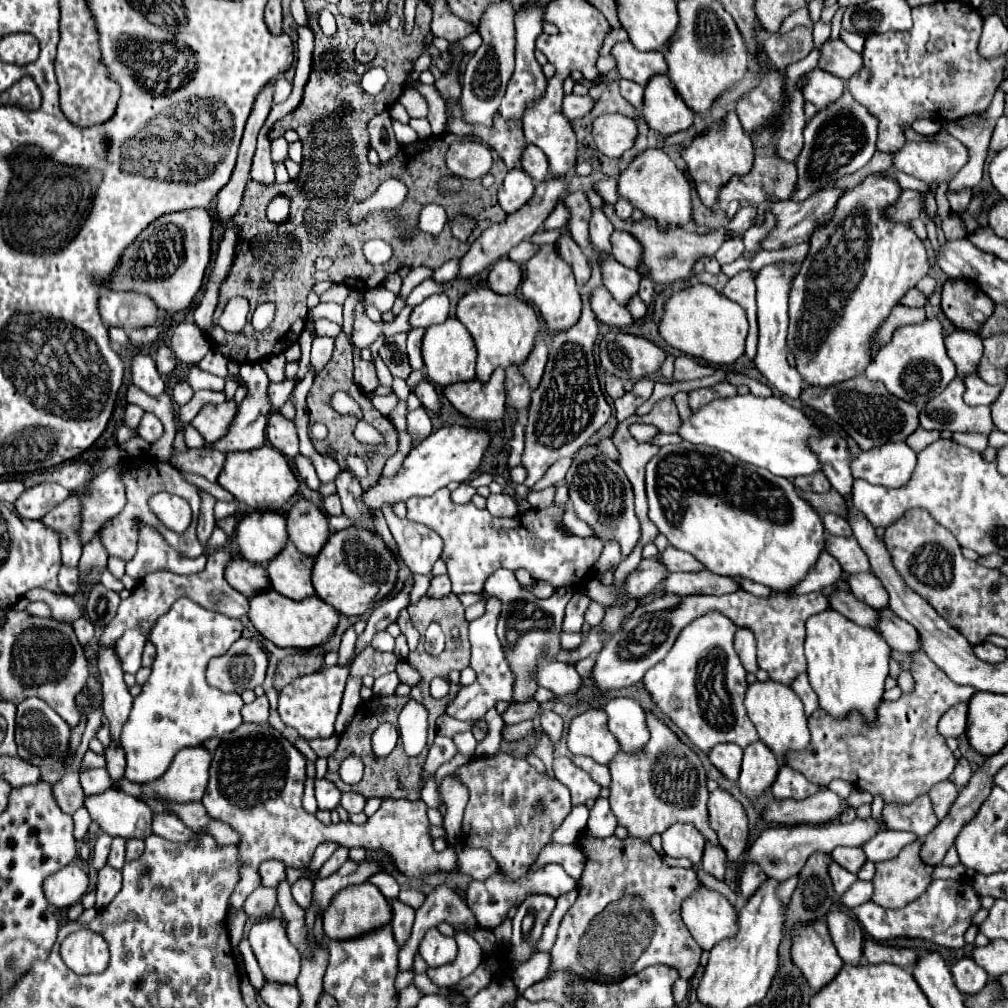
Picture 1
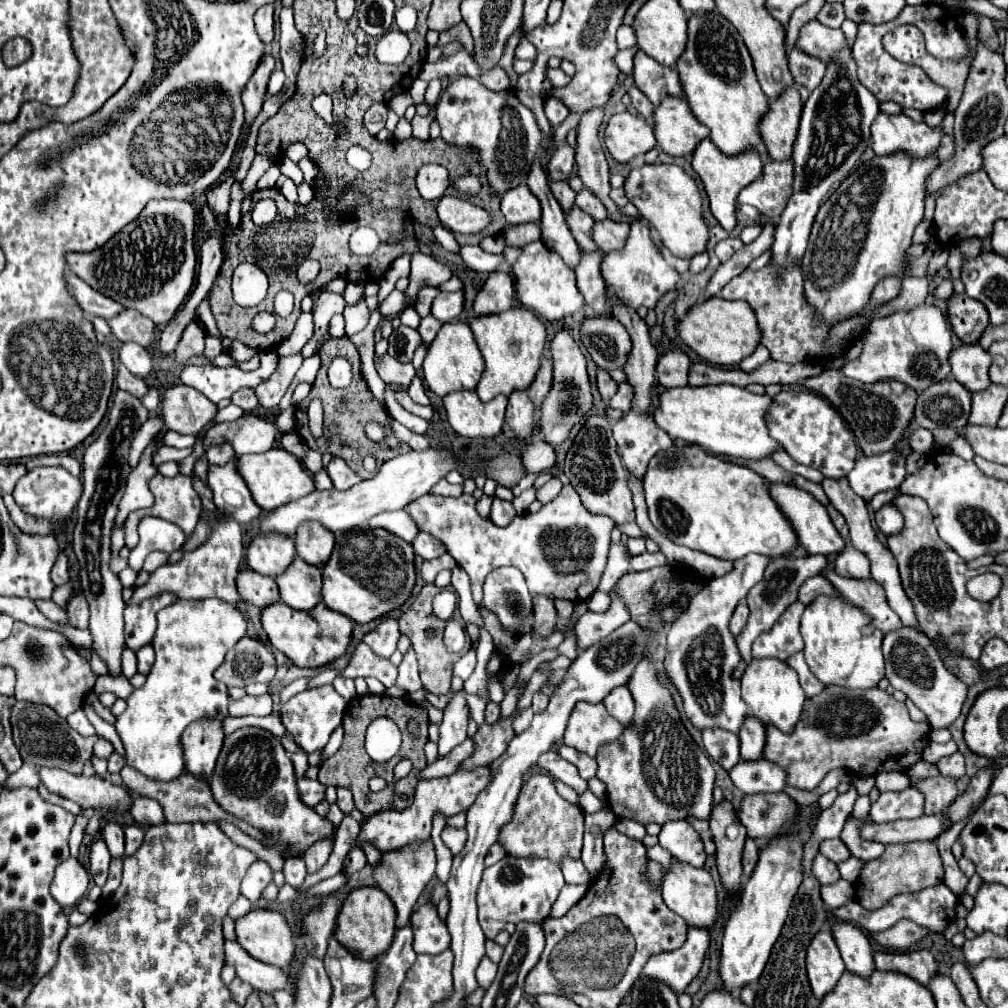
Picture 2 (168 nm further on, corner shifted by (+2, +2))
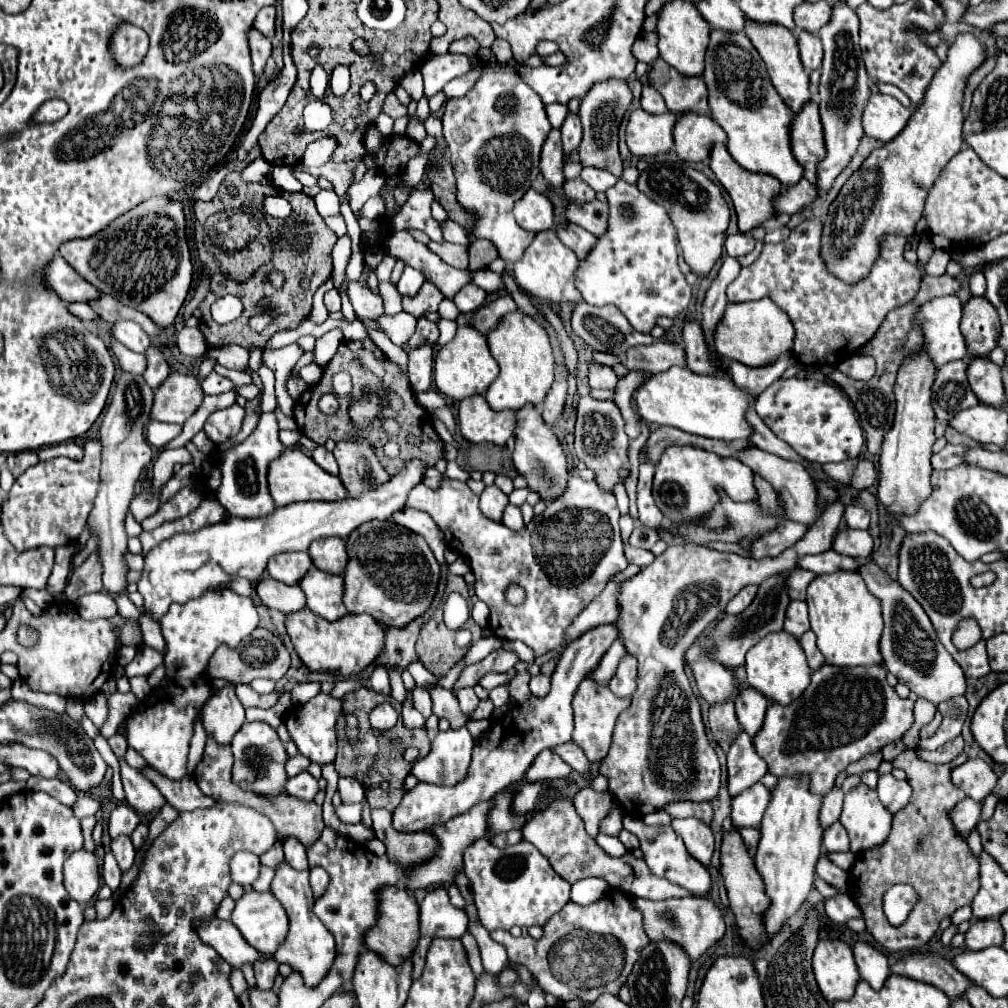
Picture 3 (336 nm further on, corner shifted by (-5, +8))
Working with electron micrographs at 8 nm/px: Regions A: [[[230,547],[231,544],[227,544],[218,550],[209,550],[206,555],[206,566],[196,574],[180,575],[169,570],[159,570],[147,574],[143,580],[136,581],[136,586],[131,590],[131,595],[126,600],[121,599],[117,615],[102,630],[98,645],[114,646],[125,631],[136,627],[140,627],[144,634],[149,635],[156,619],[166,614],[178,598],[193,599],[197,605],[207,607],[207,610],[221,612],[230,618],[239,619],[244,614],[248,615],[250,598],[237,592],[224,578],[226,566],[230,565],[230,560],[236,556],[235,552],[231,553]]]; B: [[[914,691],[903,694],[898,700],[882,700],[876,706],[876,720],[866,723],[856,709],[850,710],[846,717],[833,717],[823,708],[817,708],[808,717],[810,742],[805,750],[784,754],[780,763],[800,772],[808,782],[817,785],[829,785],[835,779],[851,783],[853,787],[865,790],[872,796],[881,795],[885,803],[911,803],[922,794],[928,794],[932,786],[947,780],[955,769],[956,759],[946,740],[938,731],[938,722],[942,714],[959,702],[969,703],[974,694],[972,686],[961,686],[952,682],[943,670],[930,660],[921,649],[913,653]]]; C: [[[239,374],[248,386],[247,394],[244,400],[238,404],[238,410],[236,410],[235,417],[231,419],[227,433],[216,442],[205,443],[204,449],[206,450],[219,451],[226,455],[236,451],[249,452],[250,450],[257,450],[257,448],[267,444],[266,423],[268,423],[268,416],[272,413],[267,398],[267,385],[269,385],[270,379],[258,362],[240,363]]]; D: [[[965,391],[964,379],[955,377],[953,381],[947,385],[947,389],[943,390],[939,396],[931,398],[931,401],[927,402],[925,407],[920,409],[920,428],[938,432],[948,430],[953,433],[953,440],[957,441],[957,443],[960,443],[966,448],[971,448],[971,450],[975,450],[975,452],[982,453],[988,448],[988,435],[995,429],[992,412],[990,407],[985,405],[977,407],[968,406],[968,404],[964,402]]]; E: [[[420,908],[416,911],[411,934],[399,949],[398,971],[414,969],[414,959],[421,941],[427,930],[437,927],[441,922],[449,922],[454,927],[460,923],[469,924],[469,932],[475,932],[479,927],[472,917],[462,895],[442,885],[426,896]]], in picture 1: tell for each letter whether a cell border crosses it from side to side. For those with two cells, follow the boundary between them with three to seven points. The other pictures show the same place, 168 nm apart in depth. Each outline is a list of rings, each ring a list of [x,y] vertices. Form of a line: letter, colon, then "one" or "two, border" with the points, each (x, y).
A: one
B: one
C: one
D: two, border (953, 433), (971, 431), (988, 434)
E: one

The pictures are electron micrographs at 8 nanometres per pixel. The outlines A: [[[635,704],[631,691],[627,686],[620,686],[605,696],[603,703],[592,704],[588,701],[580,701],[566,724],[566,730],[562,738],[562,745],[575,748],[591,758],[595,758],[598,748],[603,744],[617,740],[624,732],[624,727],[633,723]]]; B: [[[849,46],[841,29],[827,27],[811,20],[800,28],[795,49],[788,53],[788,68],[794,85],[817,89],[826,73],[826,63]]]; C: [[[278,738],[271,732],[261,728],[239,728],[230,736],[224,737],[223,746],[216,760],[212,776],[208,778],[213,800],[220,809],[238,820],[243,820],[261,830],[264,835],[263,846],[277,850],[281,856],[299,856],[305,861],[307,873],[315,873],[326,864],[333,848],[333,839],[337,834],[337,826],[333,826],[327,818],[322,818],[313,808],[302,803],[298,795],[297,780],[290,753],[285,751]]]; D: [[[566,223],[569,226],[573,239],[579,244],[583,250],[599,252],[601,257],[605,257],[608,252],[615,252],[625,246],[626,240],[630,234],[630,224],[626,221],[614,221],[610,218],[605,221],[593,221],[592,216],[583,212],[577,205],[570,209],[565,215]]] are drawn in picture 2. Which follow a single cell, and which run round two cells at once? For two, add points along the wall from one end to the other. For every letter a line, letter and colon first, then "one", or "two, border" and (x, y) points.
A: two, border (603, 703), (604, 708), (624, 726)
B: two, border (795, 47), (818, 57), (825, 63)
C: two, border (332, 840), (329, 838), (319, 839), (302, 856)
D: two, border (594, 221), (591, 229), (593, 242), (606, 254)

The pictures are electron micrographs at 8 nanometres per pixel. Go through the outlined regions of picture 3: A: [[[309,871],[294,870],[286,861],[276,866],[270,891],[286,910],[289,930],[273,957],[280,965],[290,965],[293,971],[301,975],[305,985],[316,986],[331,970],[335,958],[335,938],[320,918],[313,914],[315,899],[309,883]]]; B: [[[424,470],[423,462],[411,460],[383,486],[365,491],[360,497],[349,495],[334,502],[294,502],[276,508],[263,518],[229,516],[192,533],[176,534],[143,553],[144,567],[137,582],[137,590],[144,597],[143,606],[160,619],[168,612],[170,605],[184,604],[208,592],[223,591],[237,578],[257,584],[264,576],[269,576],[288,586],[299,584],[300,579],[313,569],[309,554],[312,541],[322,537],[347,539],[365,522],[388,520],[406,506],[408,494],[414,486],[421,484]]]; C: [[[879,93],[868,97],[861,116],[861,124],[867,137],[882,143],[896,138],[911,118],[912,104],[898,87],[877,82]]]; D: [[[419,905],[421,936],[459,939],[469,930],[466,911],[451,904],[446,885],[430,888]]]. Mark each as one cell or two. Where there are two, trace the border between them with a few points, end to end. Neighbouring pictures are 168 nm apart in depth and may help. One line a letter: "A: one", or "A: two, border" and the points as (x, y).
A: one
B: two, border (308, 551), (290, 551), (274, 555), (267, 562), (265, 567), (266, 575)
C: two, border (879, 93), (891, 95), (903, 105), (911, 108)
D: one

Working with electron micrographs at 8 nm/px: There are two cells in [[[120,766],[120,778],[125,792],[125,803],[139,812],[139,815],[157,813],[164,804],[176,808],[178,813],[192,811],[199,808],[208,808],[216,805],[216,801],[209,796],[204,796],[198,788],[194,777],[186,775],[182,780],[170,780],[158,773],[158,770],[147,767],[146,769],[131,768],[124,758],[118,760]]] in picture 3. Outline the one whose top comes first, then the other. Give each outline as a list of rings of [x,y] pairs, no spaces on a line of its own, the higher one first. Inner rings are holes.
[[[119,758],[118,762],[126,795],[124,802],[141,816],[160,811],[160,808],[167,804],[166,799],[151,779],[147,778],[141,769],[131,768],[126,759]]]
[[[151,767],[141,769],[141,771],[164,795],[166,803],[176,808],[178,813],[216,805],[215,800],[202,794],[192,775],[186,775],[182,780],[170,780]]]

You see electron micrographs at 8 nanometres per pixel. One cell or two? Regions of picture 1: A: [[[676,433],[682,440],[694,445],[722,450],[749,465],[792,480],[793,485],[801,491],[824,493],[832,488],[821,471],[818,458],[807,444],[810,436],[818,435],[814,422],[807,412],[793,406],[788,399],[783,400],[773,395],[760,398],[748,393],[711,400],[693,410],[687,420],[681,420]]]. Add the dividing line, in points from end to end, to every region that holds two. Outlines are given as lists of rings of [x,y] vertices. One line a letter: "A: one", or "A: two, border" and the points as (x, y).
A: two, border (820, 471), (800, 474), (793, 480)

